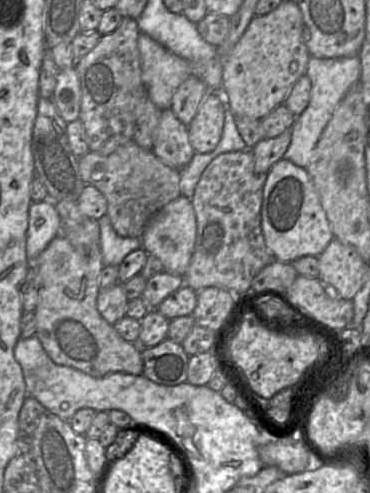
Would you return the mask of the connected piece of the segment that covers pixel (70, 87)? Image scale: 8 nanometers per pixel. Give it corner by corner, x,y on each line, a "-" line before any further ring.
75,66
59,71
52,101
66,123
79,119
81,86

